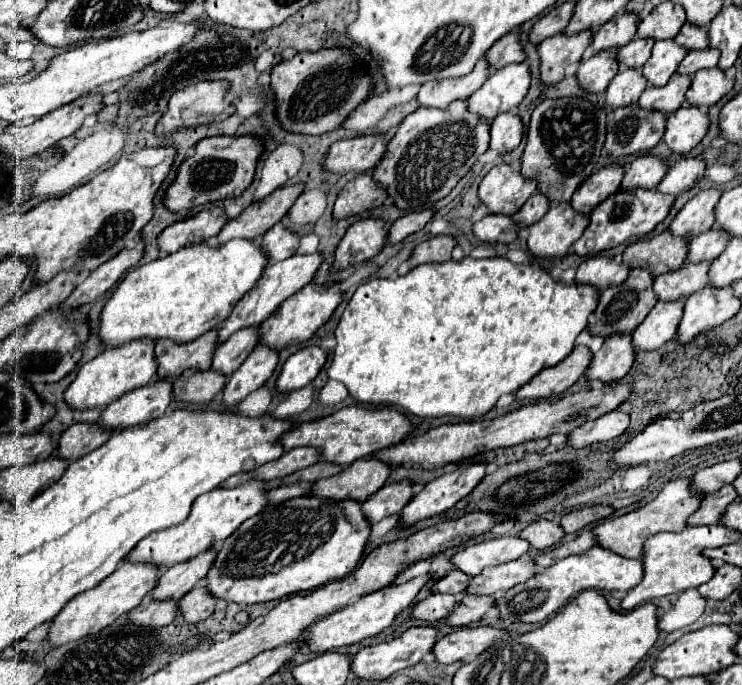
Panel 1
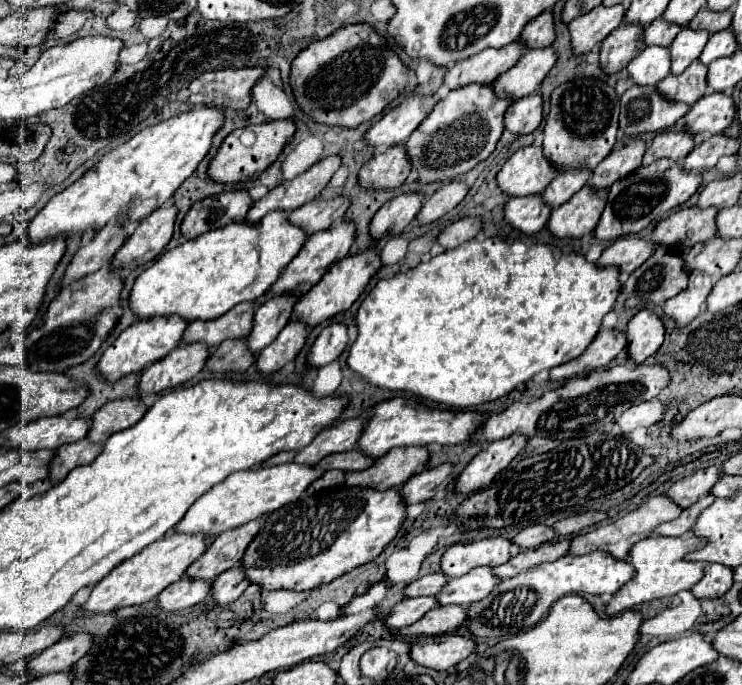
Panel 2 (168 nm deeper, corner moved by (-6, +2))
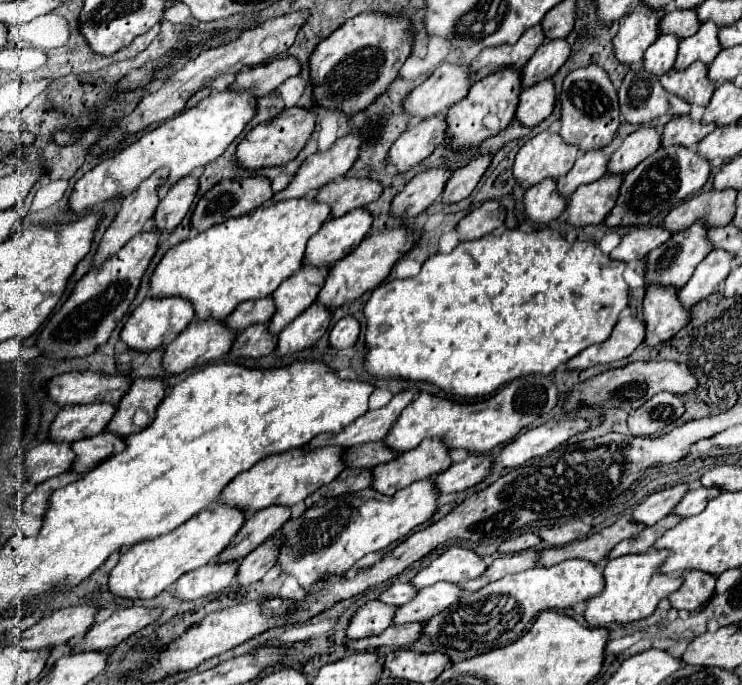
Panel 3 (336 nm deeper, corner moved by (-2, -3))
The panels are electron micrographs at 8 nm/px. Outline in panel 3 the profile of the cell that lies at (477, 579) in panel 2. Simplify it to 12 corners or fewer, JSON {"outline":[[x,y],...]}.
{"outline":[[436,583],[400,605],[392,625],[426,623],[464,591]]}

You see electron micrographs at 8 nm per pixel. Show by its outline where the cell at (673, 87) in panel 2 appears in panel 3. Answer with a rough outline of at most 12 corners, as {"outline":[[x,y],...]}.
{"outline":[[700,61],[660,77],[662,87],[706,105],[714,93],[708,67]]}

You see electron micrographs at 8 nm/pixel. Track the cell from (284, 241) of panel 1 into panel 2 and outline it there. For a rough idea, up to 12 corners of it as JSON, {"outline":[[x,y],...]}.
{"outline":[[344,196],[314,200],[290,212],[288,222],[306,236],[344,216]]}

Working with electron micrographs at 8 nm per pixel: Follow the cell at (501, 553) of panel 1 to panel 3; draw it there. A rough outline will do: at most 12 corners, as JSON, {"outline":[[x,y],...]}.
{"outline":[[462,547],[446,549],[410,583],[460,583],[486,571],[484,561]]}

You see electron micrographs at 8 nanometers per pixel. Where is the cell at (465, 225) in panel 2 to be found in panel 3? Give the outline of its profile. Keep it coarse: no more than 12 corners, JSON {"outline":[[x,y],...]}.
{"outline":[[496,201],[472,209],[460,223],[462,241],[480,239],[502,227]]}

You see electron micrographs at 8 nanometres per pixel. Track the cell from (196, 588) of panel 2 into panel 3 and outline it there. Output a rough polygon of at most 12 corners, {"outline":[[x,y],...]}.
{"outline":[[210,561],[176,581],[176,595],[194,601],[236,577],[236,561]]}

